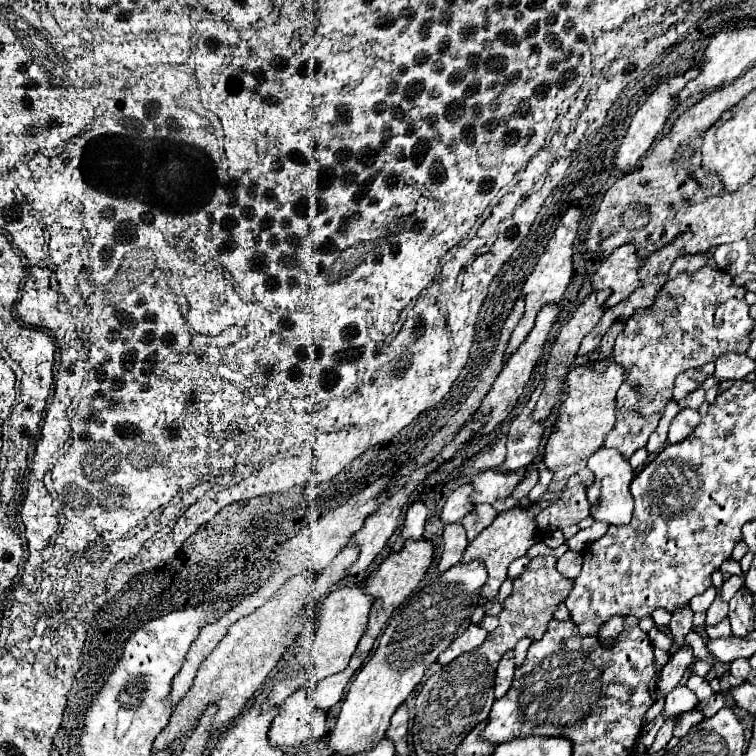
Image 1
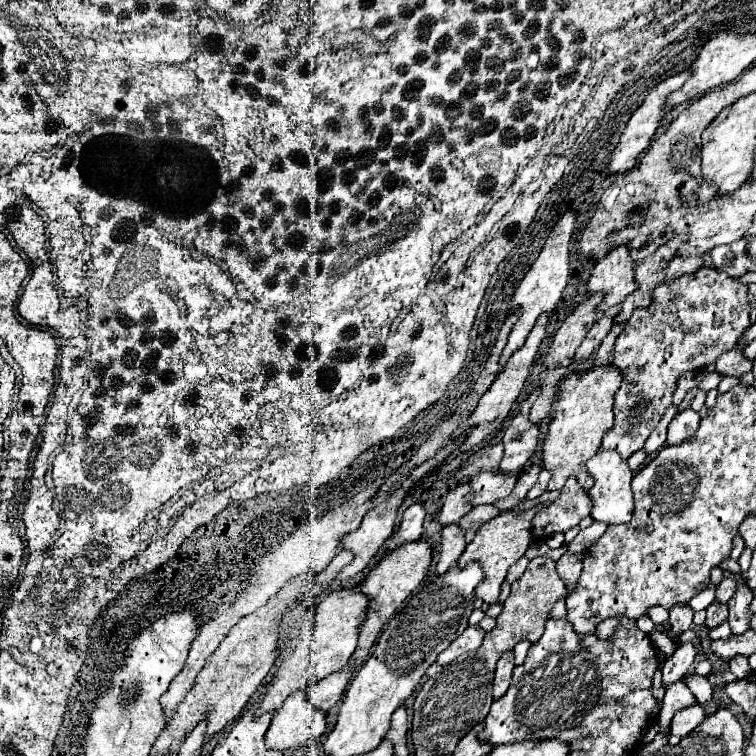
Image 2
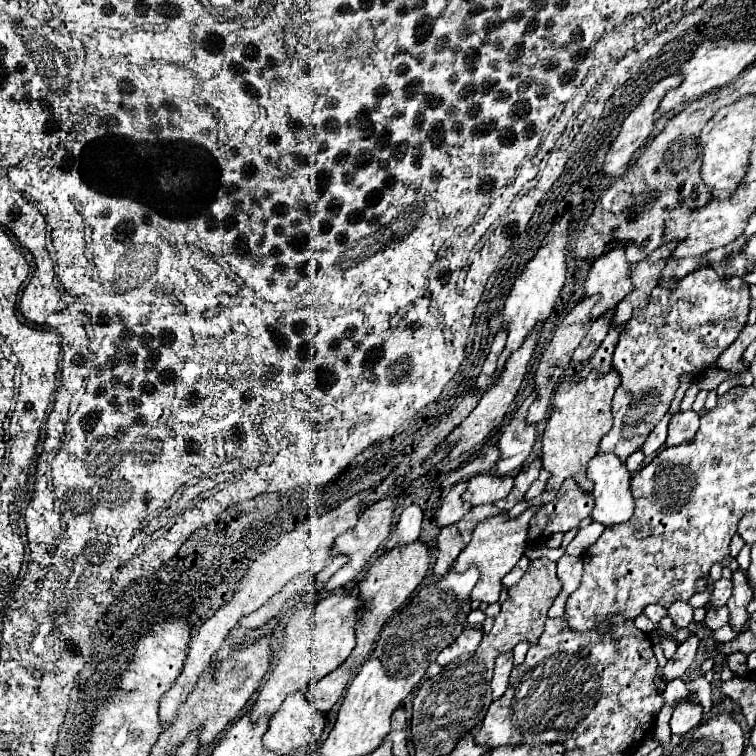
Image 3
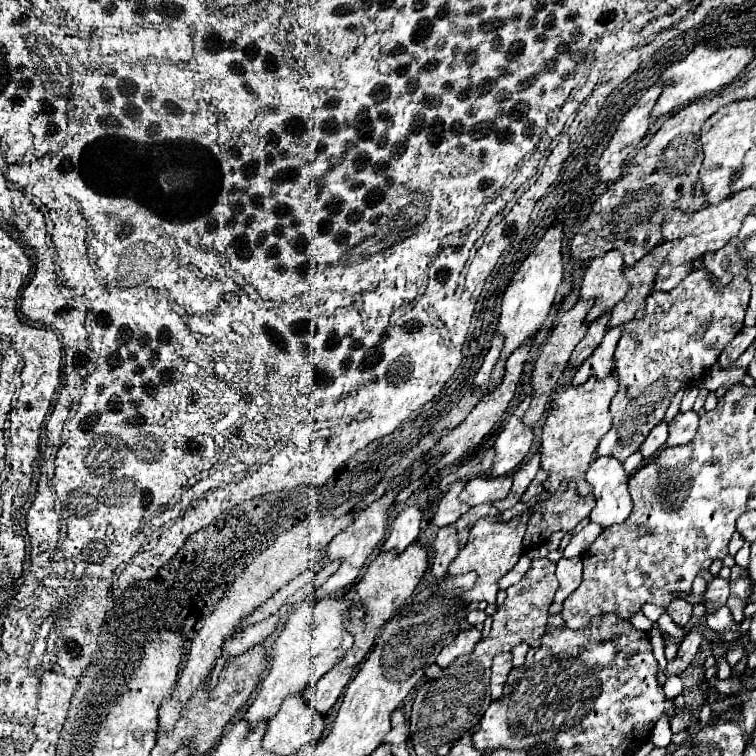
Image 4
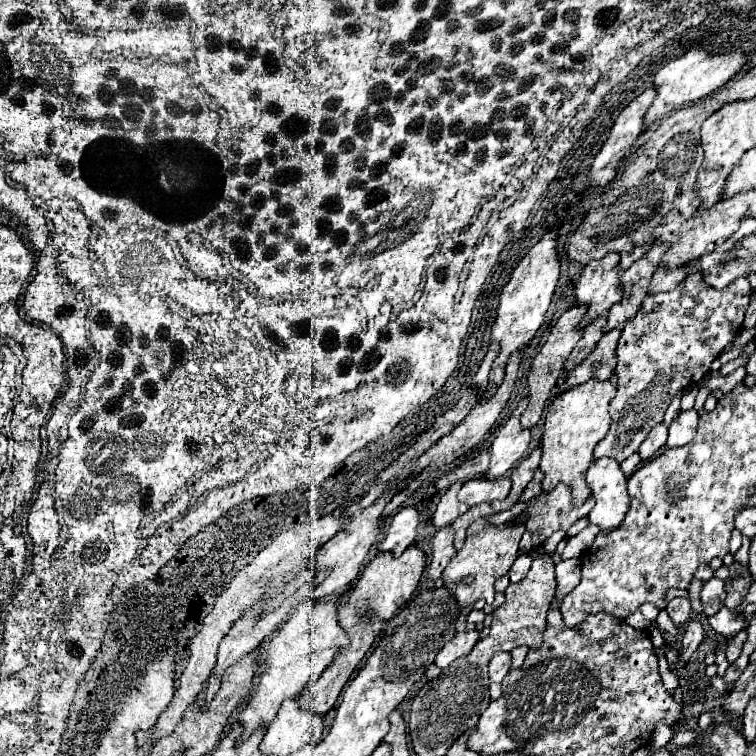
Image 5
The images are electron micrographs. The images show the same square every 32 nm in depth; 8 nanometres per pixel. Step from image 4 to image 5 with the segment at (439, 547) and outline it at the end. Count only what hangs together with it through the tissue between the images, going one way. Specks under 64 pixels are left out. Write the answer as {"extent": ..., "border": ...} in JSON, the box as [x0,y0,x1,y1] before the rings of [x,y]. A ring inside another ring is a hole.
{"extent":[428,526,456,580],"border":[[[446,526],[446,528],[440,528],[432,538],[432,560],[428,564],[428,576],[432,580],[438,580],[444,568],[448,566],[448,562],[452,560],[452,556],[456,556],[454,532],[452,532],[452,526]]]}

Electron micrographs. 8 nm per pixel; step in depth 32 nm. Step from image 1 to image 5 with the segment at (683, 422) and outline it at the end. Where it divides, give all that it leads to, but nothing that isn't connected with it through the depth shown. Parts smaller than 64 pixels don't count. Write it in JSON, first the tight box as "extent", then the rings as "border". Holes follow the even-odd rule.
{"extent":[666,410,698,446],"border":[[[688,410],[688,412],[678,412],[678,416],[670,424],[670,434],[666,446],[684,446],[696,436],[698,428],[698,412]]]}

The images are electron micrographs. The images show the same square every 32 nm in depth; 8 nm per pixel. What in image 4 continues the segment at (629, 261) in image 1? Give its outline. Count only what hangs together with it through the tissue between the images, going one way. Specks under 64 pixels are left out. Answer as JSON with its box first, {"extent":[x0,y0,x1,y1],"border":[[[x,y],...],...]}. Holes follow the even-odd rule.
{"extent":[580,250,630,322],"border":[[[610,250],[602,258],[594,258],[590,262],[580,288],[580,298],[596,298],[596,304],[588,312],[586,322],[592,322],[598,316],[610,312],[626,296],[630,284],[626,284],[624,272],[626,264],[620,250]]]}

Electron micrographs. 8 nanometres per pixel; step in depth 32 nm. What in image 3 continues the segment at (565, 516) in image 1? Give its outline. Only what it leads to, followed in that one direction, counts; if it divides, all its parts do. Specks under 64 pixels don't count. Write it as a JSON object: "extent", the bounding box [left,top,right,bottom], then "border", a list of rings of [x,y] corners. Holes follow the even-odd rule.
{"extent":[528,478,592,542],"border":[[[568,478],[558,490],[558,498],[544,504],[534,514],[530,520],[528,538],[534,538],[536,542],[542,538],[542,542],[546,542],[546,538],[550,538],[554,532],[568,532],[576,528],[580,520],[590,516],[592,508],[592,496],[588,496],[588,492],[582,492],[576,480]]]}

